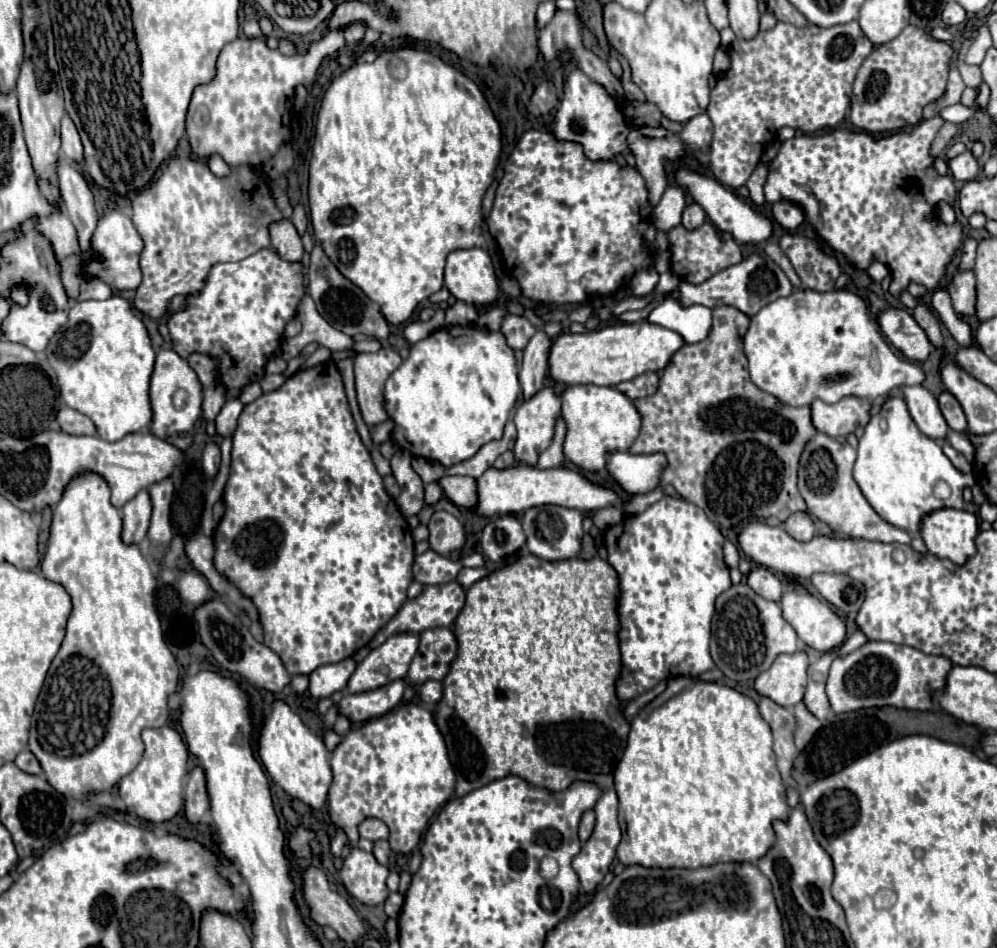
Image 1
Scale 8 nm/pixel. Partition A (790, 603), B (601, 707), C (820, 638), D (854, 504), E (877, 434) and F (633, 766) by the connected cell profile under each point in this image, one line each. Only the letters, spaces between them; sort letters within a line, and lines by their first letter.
A C
B
D
E
F

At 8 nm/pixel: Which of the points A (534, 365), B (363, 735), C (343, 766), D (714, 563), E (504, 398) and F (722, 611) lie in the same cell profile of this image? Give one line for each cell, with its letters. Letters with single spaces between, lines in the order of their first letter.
A
B C
D
E
F

